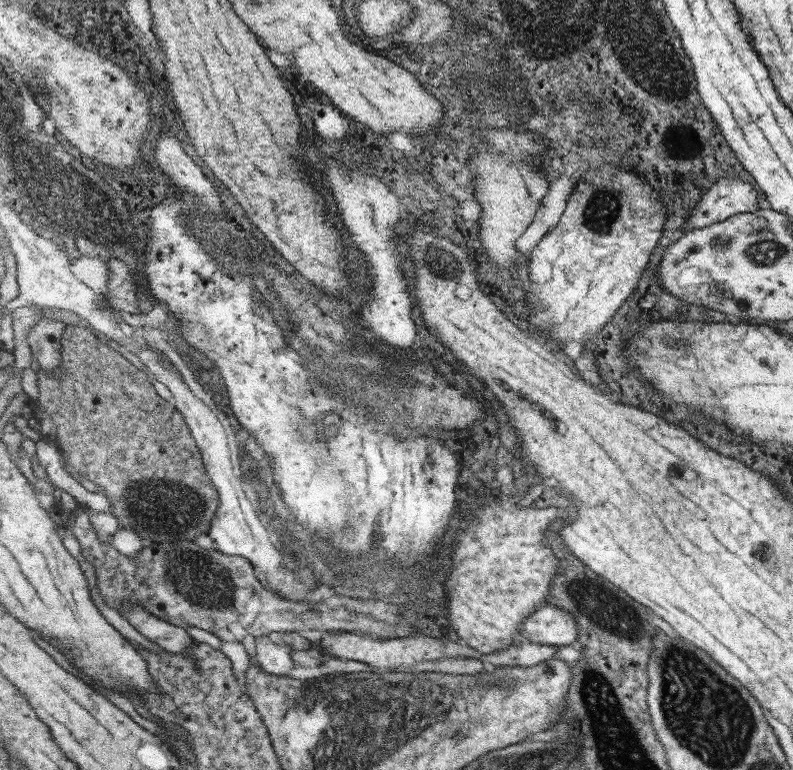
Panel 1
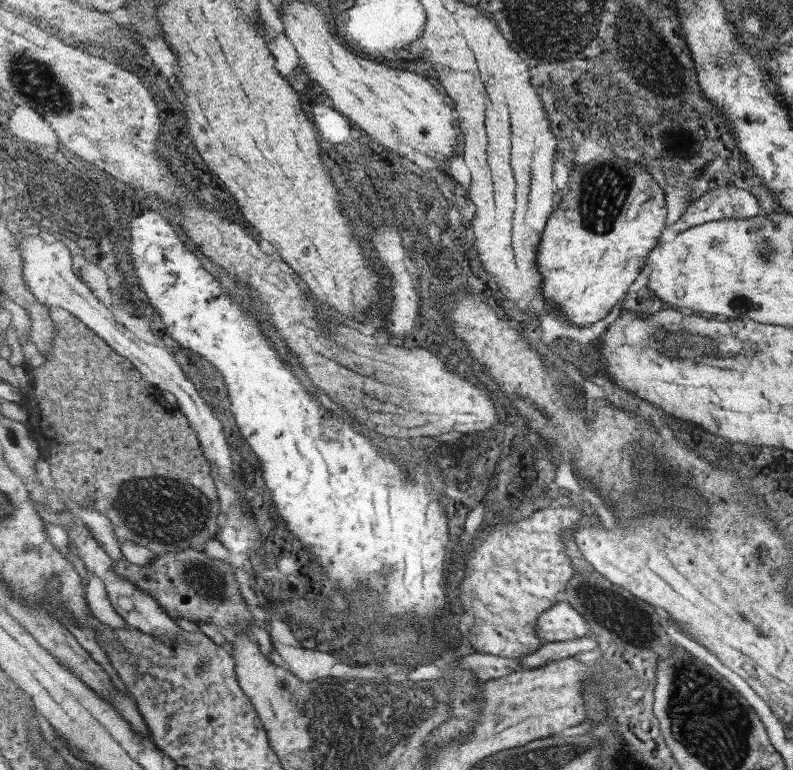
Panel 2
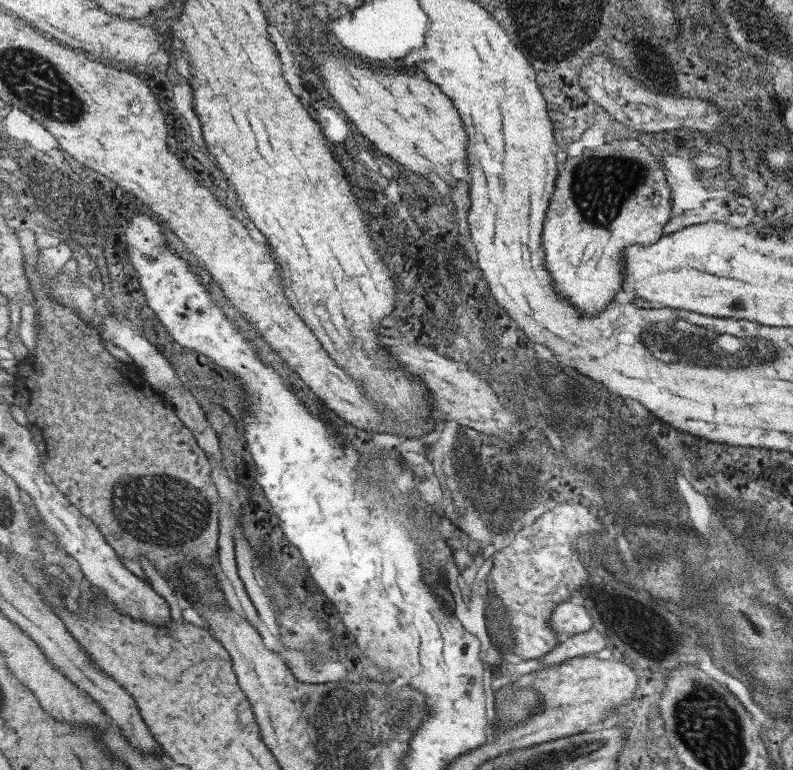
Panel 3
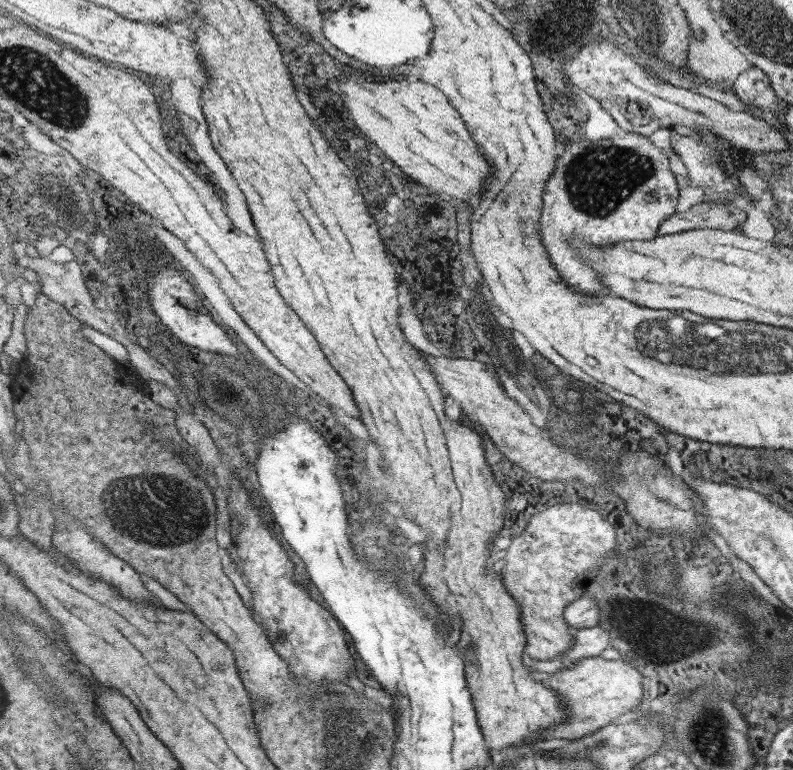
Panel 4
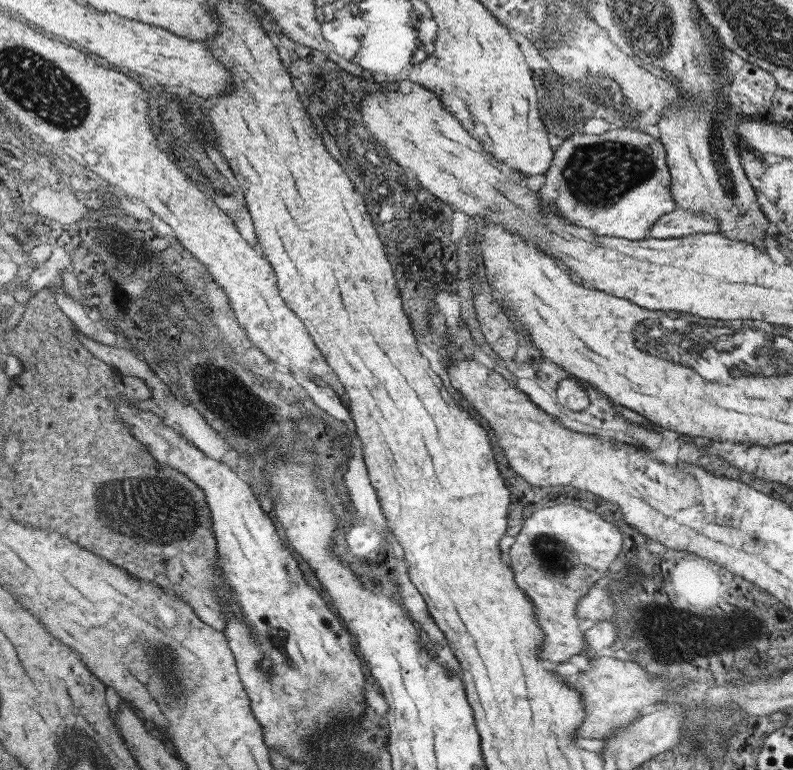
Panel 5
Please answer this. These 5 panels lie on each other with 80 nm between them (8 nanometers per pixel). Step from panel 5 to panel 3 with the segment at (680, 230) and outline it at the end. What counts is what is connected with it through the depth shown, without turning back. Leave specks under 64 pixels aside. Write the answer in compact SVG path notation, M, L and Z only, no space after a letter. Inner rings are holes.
M734 196L733 199L707 199L695 210L673 217L665 225L665 235L673 234L684 228L705 222L724 222L731 228L750 224L754 215L754 204L745 196Z

